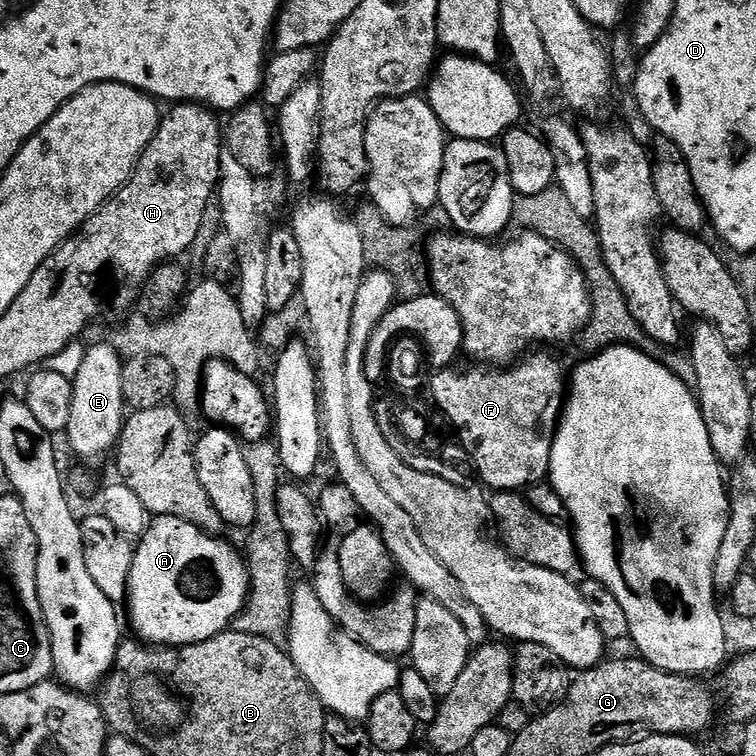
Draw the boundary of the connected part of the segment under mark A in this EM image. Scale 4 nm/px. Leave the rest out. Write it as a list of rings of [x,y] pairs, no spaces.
[[[157,515],[155,519],[147,525],[143,535],[139,537],[132,554],[132,570],[130,572],[130,578],[128,579],[128,595],[126,597],[128,616],[132,619],[133,630],[137,632],[133,633],[135,633],[141,641],[147,642],[152,646],[167,646],[169,648],[182,648],[185,644],[206,642],[210,638],[214,638],[218,633],[225,631],[225,629],[231,625],[232,621],[235,620],[236,615],[244,609],[250,593],[250,575],[245,557],[241,555],[241,553],[239,556],[226,541],[220,539],[224,538],[211,532],[203,532],[198,526],[194,526],[190,522],[186,522],[177,516]]]

